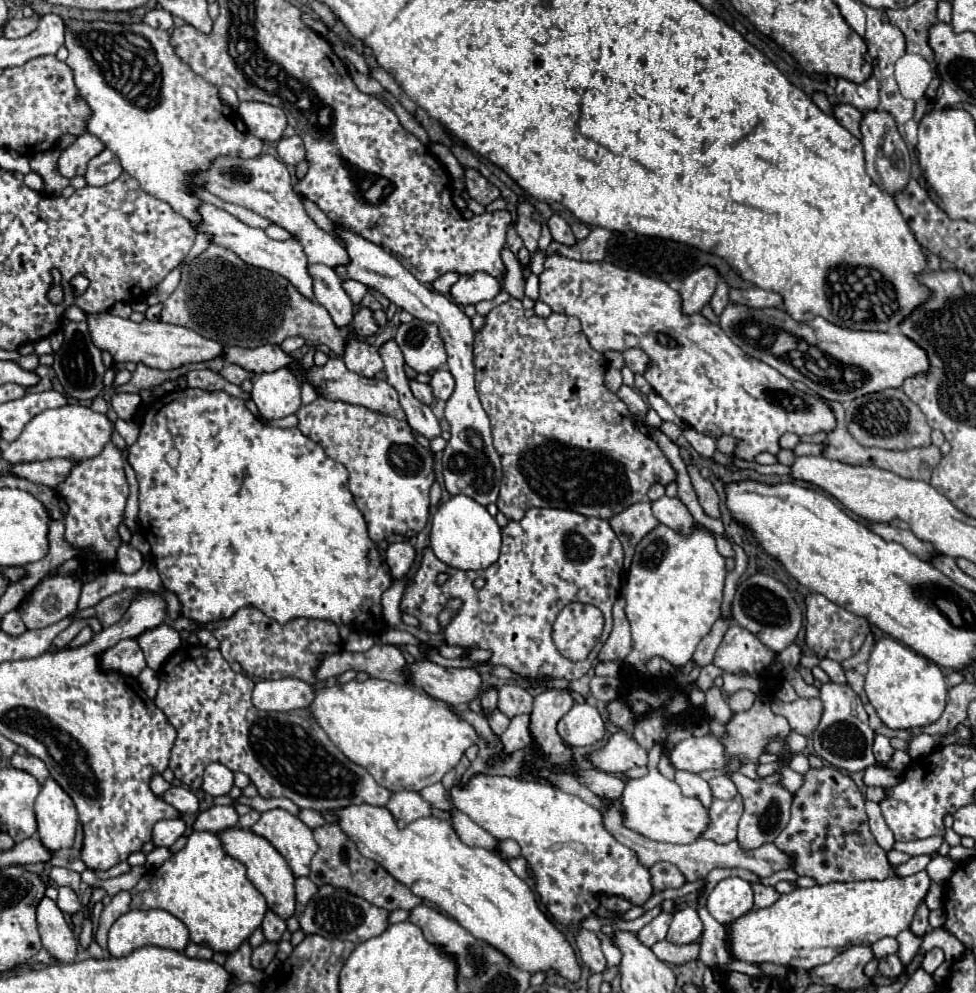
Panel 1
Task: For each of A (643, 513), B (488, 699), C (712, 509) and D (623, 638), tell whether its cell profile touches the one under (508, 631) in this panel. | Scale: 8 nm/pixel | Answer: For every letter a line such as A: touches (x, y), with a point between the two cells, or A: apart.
A: touches (616, 534)
B: apart
C: apart
D: touches (603, 644)

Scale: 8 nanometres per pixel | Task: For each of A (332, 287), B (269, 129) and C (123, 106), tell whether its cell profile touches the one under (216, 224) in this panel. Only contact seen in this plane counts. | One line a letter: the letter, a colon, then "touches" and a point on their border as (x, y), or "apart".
A: touches (312, 282)
B: apart
C: touches (201, 215)

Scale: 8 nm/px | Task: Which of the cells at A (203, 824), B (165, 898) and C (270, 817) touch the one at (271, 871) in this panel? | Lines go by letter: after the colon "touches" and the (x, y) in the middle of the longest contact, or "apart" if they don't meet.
A: touches (228, 828)
B: touches (245, 871)
C: touches (276, 850)

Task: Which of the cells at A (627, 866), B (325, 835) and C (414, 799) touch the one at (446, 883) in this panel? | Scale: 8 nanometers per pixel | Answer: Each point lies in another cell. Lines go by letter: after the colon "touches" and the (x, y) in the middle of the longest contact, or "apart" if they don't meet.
A: touches (541, 906)
B: touches (378, 863)
C: touches (405, 824)

